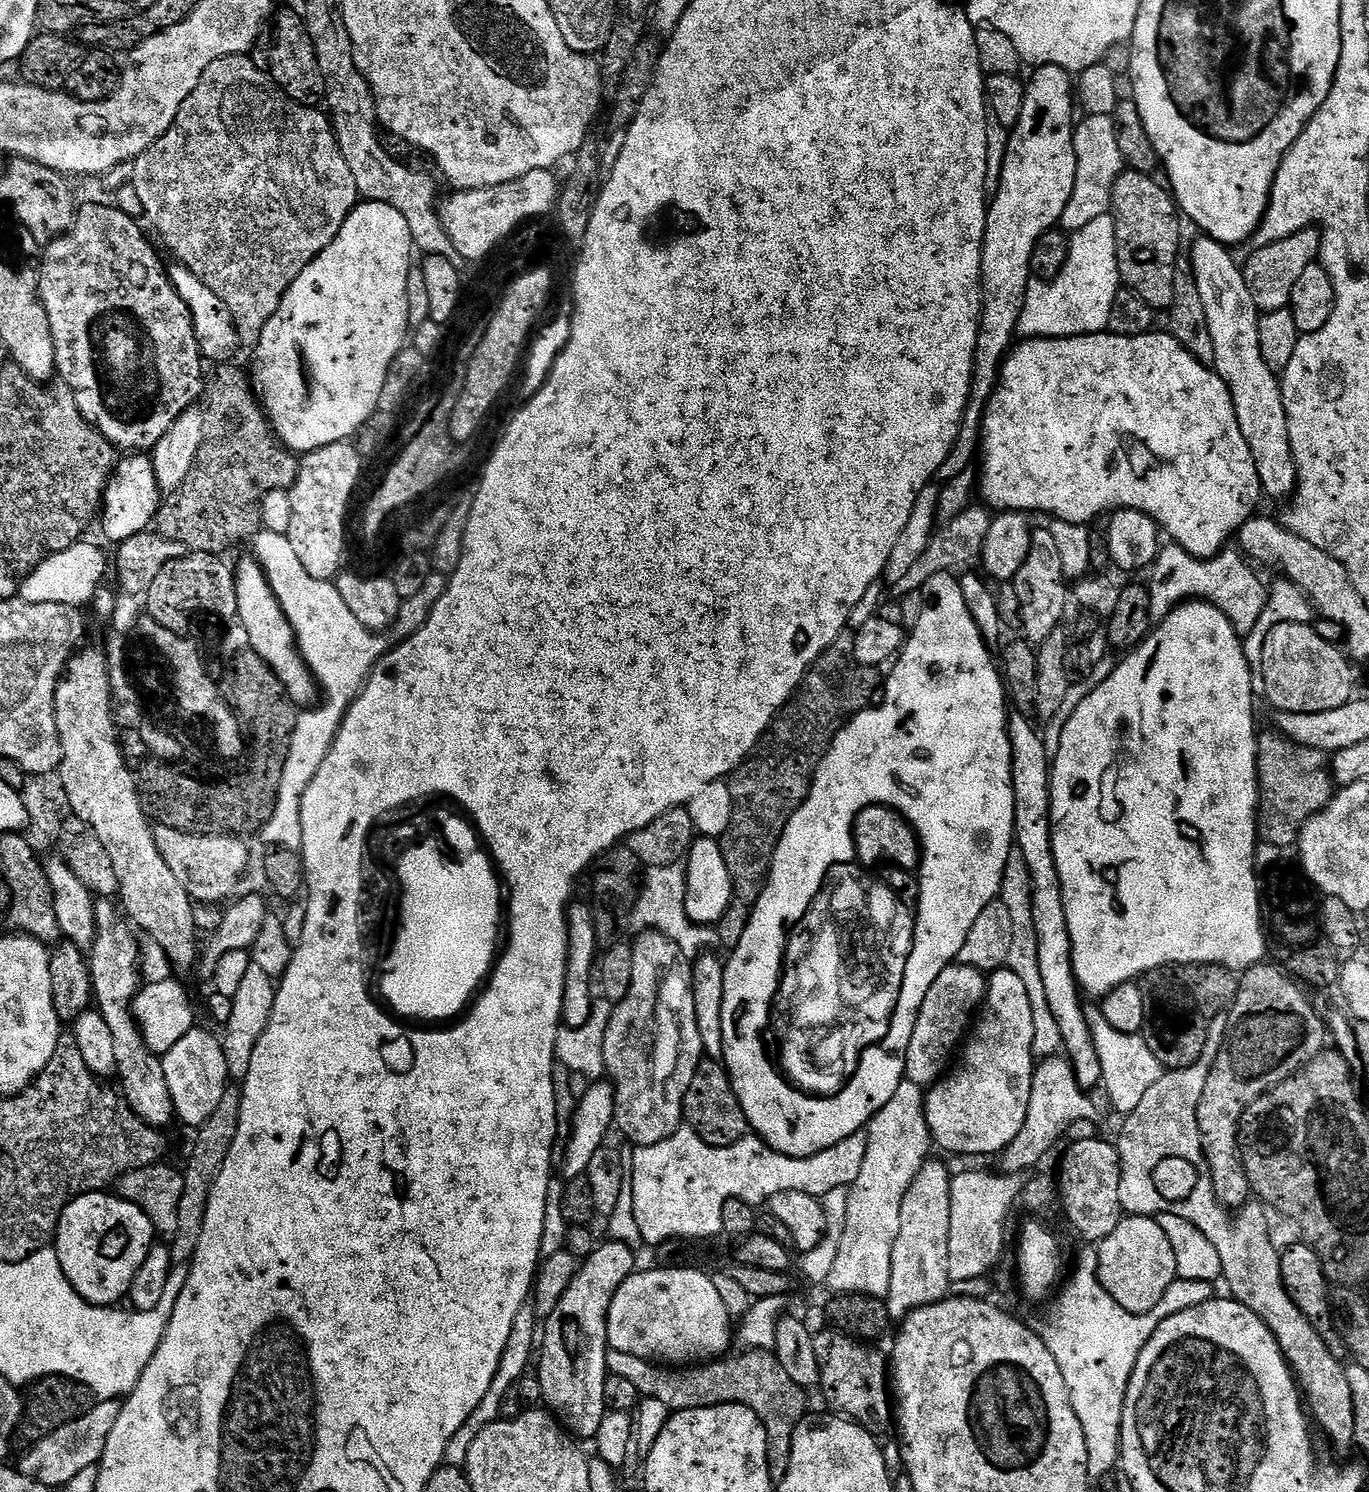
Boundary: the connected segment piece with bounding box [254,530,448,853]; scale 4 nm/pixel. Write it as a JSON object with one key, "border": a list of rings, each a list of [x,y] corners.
{"border":[[[261,530],[254,537],[255,544],[254,558],[263,568],[264,577],[270,582],[280,603],[280,609],[284,611],[294,630],[300,657],[316,677],[316,683],[322,693],[319,703],[301,711],[296,717],[294,734],[290,738],[290,754],[286,754],[286,766],[282,766],[283,785],[279,791],[280,802],[273,818],[264,824],[262,831],[262,838],[268,843],[266,845],[288,848],[299,853],[302,846],[300,803],[306,794],[306,786],[310,786],[314,774],[318,774],[322,762],[326,762],[326,754],[330,754],[334,746],[344,715],[364,689],[368,674],[374,665],[390,649],[401,644],[419,628],[423,628],[428,609],[438,602],[438,598],[442,598],[442,594],[448,588],[448,576],[429,571],[422,582],[422,590],[418,590],[414,598],[401,603],[396,621],[389,626],[388,631],[372,632],[366,626],[362,626],[358,618],[354,618],[350,606],[342,602],[342,594],[338,594],[333,581],[310,578],[310,574],[306,574],[302,562],[298,562],[298,554],[294,554],[294,546],[290,546],[285,533]]]}

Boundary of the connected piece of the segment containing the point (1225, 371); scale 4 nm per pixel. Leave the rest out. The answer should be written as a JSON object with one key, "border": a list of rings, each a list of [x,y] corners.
{"border":[[[1203,234],[1197,235],[1192,244],[1190,259],[1194,283],[1198,286],[1198,294],[1202,297],[1202,306],[1206,306],[1206,322],[1210,326],[1210,338],[1214,338],[1214,370],[1226,382],[1234,402],[1234,414],[1238,418],[1238,426],[1242,430],[1242,438],[1246,438],[1246,446],[1250,446],[1250,454],[1254,458],[1254,466],[1258,470],[1260,487],[1263,495],[1272,500],[1287,501],[1296,490],[1296,463],[1290,450],[1290,430],[1286,422],[1286,406],[1282,398],[1282,390],[1277,373],[1266,366],[1262,358],[1262,346],[1258,342],[1260,329],[1260,309],[1254,306],[1254,298],[1250,298],[1250,290],[1246,286],[1244,269],[1232,258],[1225,245]]]}

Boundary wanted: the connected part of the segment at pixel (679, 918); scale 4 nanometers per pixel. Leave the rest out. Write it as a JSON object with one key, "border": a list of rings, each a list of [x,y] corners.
{"border":[[[683,863],[649,868],[643,873],[640,896],[636,900],[636,905],[630,909],[630,916],[637,933],[651,930],[666,934],[666,938],[670,938],[670,942],[679,946],[685,956],[695,958],[707,953],[711,949],[708,947],[717,943],[716,929],[692,922],[687,916],[686,896],[687,874]]]}

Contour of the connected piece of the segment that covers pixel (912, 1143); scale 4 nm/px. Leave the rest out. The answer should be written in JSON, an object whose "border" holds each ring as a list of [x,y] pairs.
{"border":[[[907,1078],[900,1083],[898,1090],[894,1090],[894,1098],[890,1098],[890,1102],[886,1102],[886,1106],[882,1106],[882,1110],[878,1110],[878,1114],[874,1114],[874,1118],[868,1121],[866,1131],[868,1141],[866,1142],[866,1158],[862,1162],[862,1170],[858,1173],[858,1178],[848,1188],[850,1194],[850,1202],[846,1206],[846,1234],[842,1234],[842,1246],[838,1246],[838,1259],[834,1261],[833,1268],[830,1269],[830,1278],[827,1287],[833,1288],[831,1291],[836,1294],[845,1292],[857,1292],[863,1296],[887,1297],[890,1290],[890,1270],[892,1269],[892,1259],[894,1258],[894,1241],[898,1239],[898,1226],[902,1226],[902,1198],[906,1198],[906,1190],[910,1190],[910,1182],[914,1182],[914,1178],[918,1174],[918,1170],[922,1168],[925,1160],[929,1159],[930,1153],[933,1151],[934,1141],[932,1132],[928,1128],[926,1122],[926,1110],[924,1109],[925,1089],[921,1085],[910,1082]]]}

